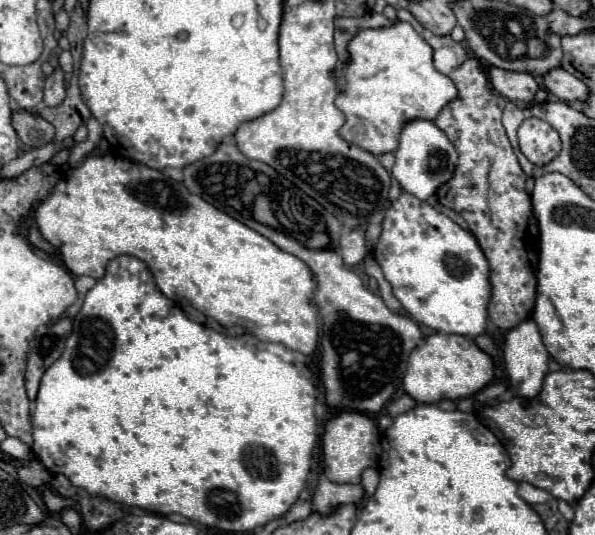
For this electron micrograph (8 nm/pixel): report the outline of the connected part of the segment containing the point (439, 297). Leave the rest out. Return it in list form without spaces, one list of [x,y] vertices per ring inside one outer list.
[[[405,191],[399,195],[399,199],[391,203],[381,227],[383,231],[379,243],[373,249],[373,257],[381,265],[385,279],[393,287],[393,295],[401,301],[405,311],[421,325],[441,333],[455,333],[465,337],[477,337],[485,333],[489,303],[489,267],[477,239],[469,231],[461,229],[447,215],[443,215],[439,209]]]

